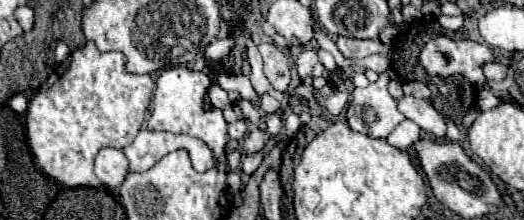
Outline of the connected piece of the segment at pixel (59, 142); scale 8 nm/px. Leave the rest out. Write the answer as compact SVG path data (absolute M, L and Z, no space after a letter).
M86 42L84 48L72 52L54 74L40 86L36 96L28 102L26 130L32 155L39 168L50 178L64 186L102 186L94 174L94 158L102 148L126 148L138 134L144 114L148 110L154 90L154 80L144 74L130 74L126 70L126 58L122 52L100 52L94 42Z

